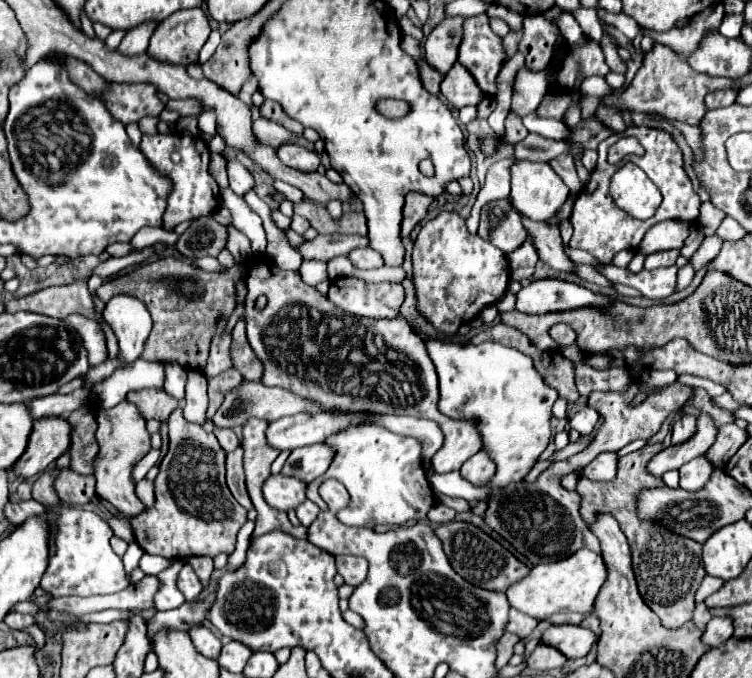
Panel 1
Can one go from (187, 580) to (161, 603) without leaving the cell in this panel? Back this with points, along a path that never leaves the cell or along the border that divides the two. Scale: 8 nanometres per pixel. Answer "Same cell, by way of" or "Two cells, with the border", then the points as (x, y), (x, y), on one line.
Two cells, with the border (183, 563), (176, 578), (176, 586), (184, 594), (186, 600)

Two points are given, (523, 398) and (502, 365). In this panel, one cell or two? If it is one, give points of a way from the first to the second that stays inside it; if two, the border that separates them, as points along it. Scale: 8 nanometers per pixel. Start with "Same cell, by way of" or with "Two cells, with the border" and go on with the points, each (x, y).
Same cell, by way of (513, 381)

